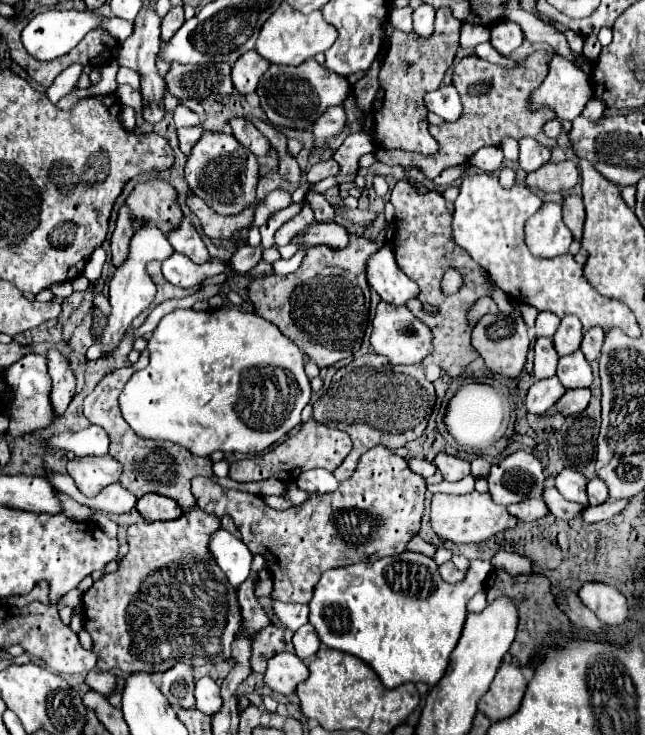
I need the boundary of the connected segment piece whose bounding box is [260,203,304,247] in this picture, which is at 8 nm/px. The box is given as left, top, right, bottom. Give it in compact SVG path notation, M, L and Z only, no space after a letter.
M296 203L296 205L290 205L290 207L286 207L286 209L276 211L276 213L260 227L262 247L272 247L272 245L274 245L274 233L276 233L288 219L292 219L292 217L300 211L302 205L304 205L304 203Z

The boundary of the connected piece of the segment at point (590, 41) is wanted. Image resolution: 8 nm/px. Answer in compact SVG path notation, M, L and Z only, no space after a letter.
M596 35L584 37L584 55L586 55L590 61L594 61L594 59L598 57L600 49L602 49L602 45L600 45L600 41L598 41Z

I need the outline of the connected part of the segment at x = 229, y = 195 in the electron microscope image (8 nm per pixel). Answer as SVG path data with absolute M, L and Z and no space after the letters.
M204 133L188 155L184 177L190 185L190 191L204 199L212 211L220 215L238 215L256 199L258 159L248 149L244 149L234 135Z

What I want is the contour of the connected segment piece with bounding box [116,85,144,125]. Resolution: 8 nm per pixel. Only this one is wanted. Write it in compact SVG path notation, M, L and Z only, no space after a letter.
M120 85L120 87L116 89L116 93L118 93L118 97L120 97L120 101L122 101L124 105L134 107L134 111L136 111L136 125L142 125L144 119L142 119L142 107L140 107L138 91L132 89L130 85Z

